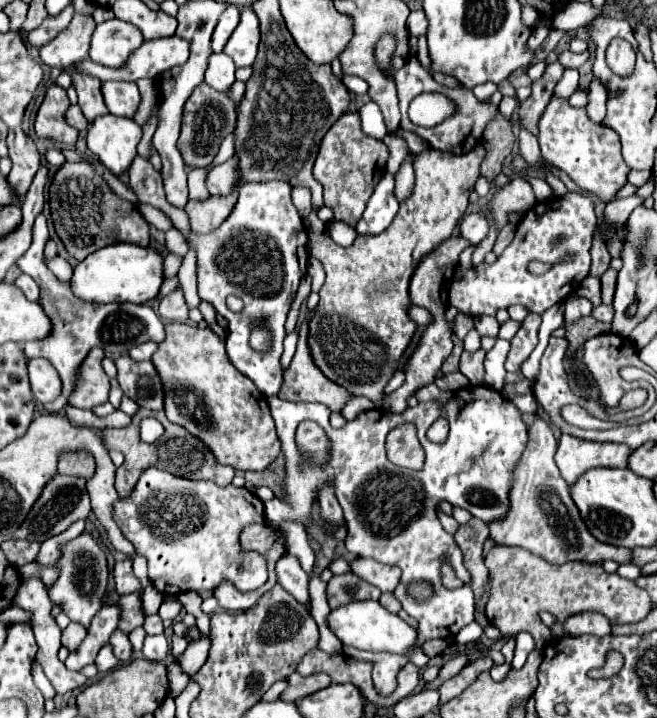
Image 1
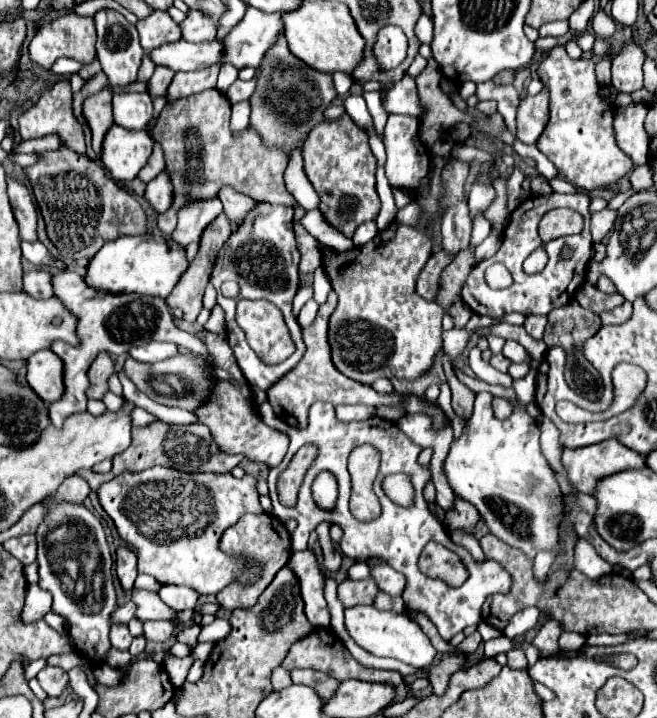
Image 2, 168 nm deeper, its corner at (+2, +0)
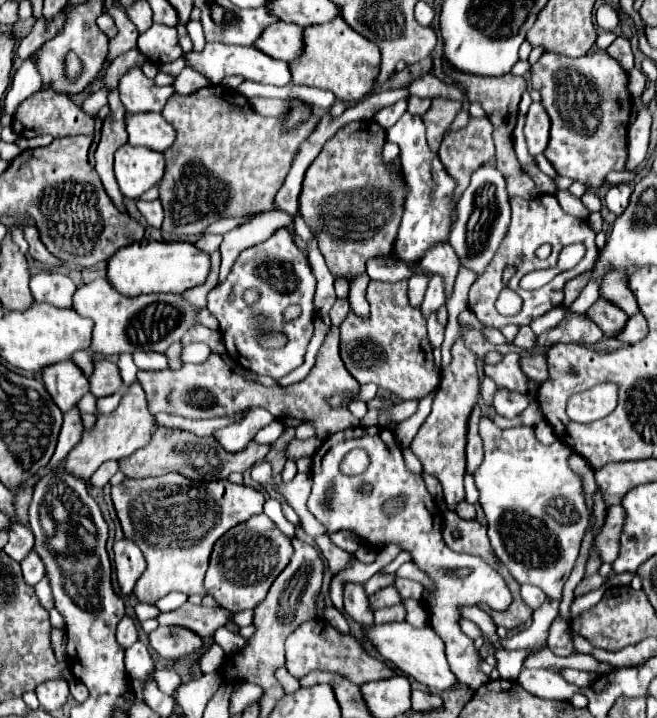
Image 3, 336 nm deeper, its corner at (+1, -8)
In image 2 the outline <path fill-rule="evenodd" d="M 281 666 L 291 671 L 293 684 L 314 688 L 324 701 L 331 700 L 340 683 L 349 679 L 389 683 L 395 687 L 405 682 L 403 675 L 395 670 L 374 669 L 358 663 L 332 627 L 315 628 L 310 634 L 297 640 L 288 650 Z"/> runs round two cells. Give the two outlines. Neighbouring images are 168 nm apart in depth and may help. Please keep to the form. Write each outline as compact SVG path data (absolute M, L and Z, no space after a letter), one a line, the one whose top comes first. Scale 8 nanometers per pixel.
M332 627L315 628L310 634L297 640L295 645L291 646L290 650L288 650L281 666L289 671L295 669L319 670L333 676L333 678L336 678L336 680L341 683L349 679L355 679L360 681L389 683L397 687L405 682L403 675L395 670L374 669L372 667L362 666L362 664L358 663L358 661L352 657L352 654L350 654L346 645L340 640L340 637L332 630Z
M295 669L291 671L293 684L314 688L324 701L331 700L340 686L340 681L319 670Z

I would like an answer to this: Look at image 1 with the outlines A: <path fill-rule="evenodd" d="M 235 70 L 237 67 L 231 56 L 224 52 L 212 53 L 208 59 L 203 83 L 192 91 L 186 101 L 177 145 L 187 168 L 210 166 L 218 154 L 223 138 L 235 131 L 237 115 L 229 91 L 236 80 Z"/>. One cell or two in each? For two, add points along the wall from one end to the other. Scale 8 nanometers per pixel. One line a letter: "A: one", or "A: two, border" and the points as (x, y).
A: two, border (203, 83), (207, 83), (218, 90), (228, 89)

